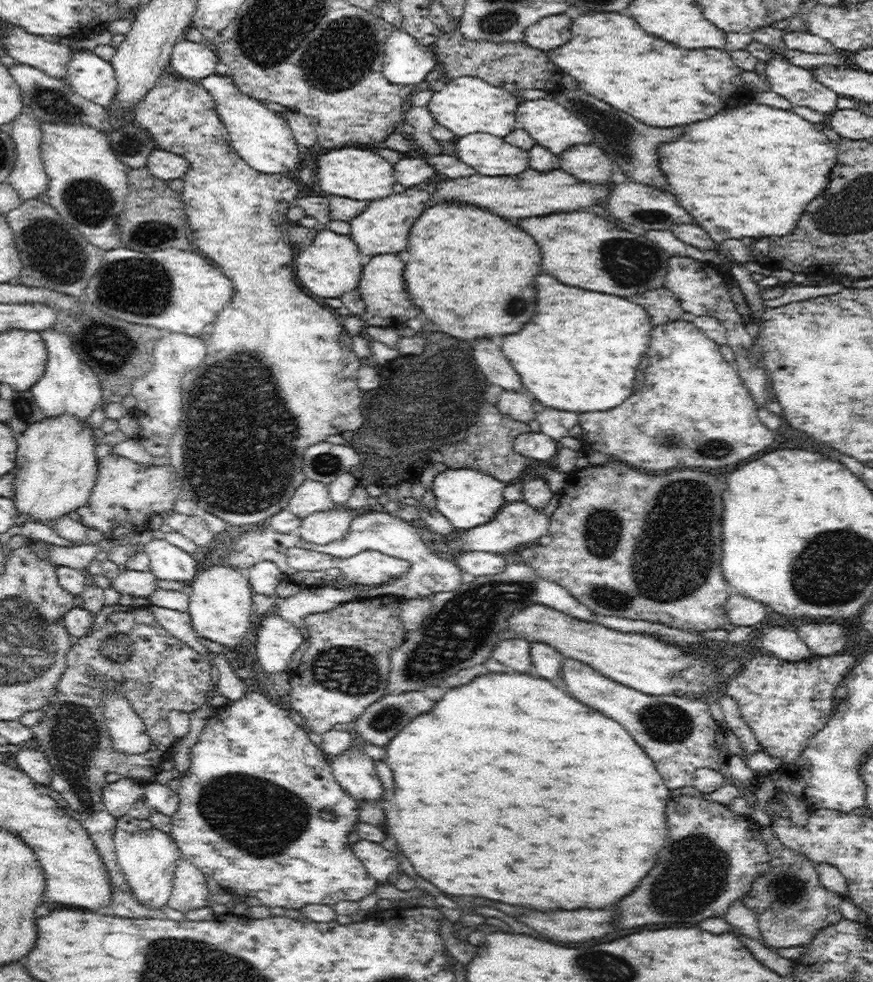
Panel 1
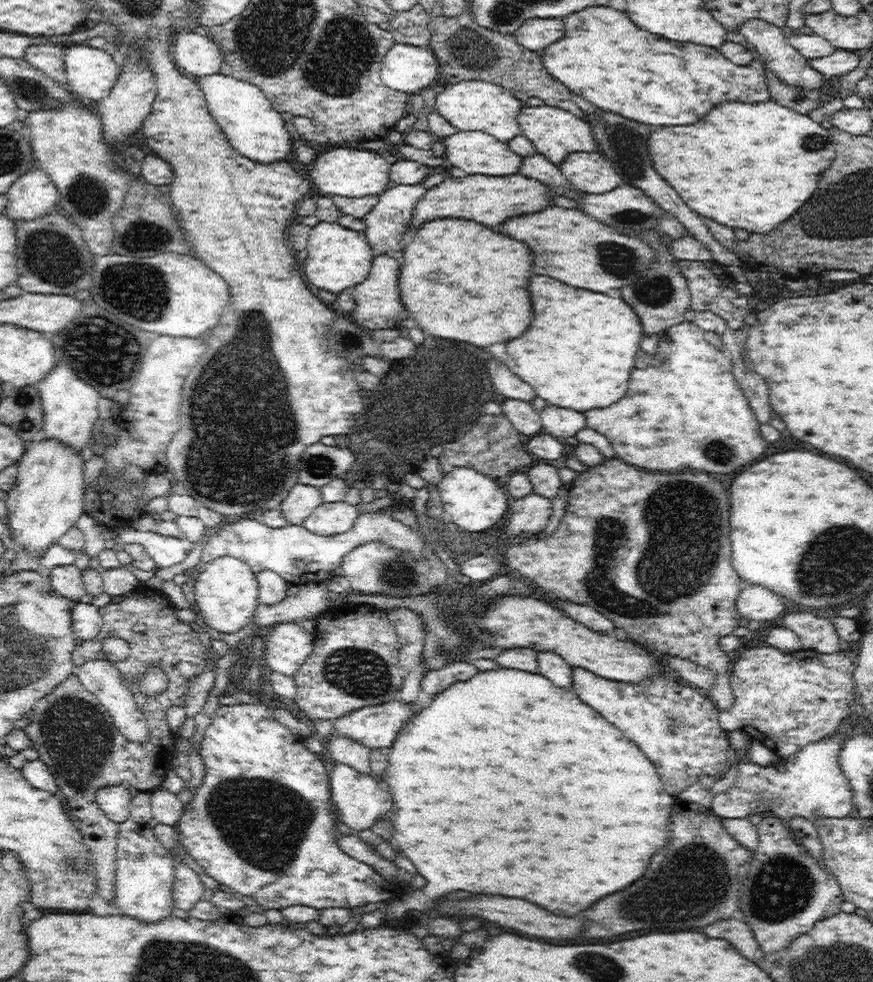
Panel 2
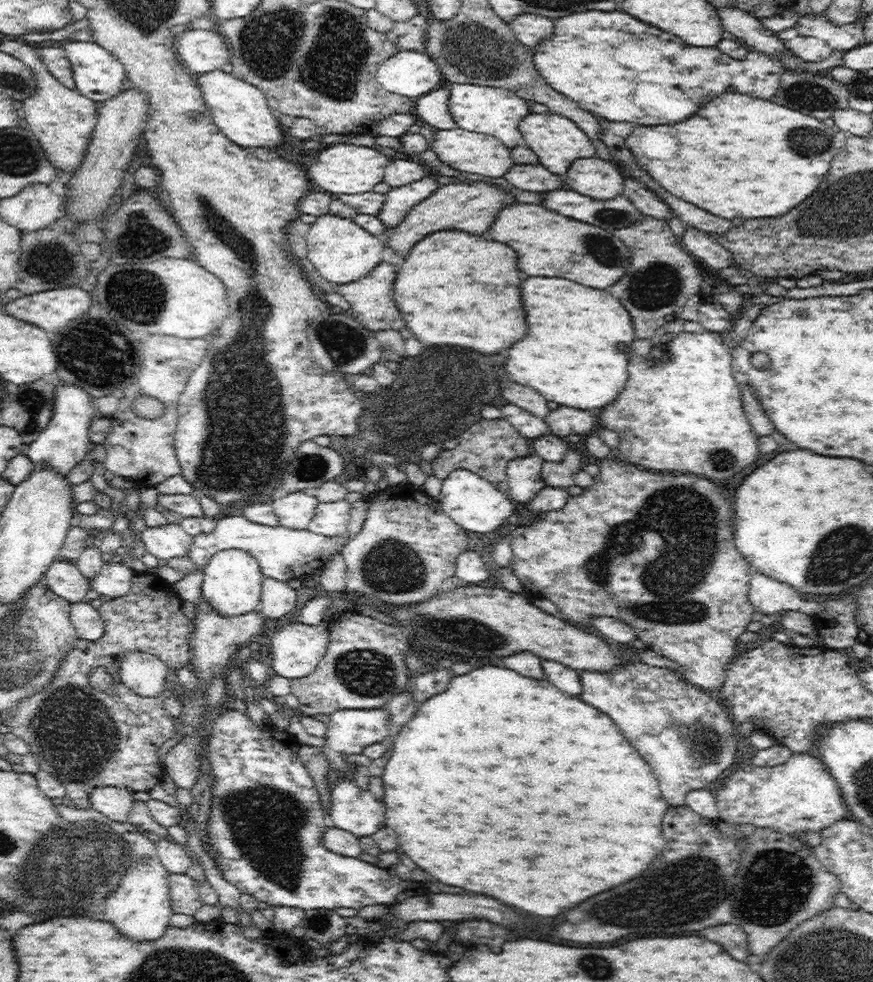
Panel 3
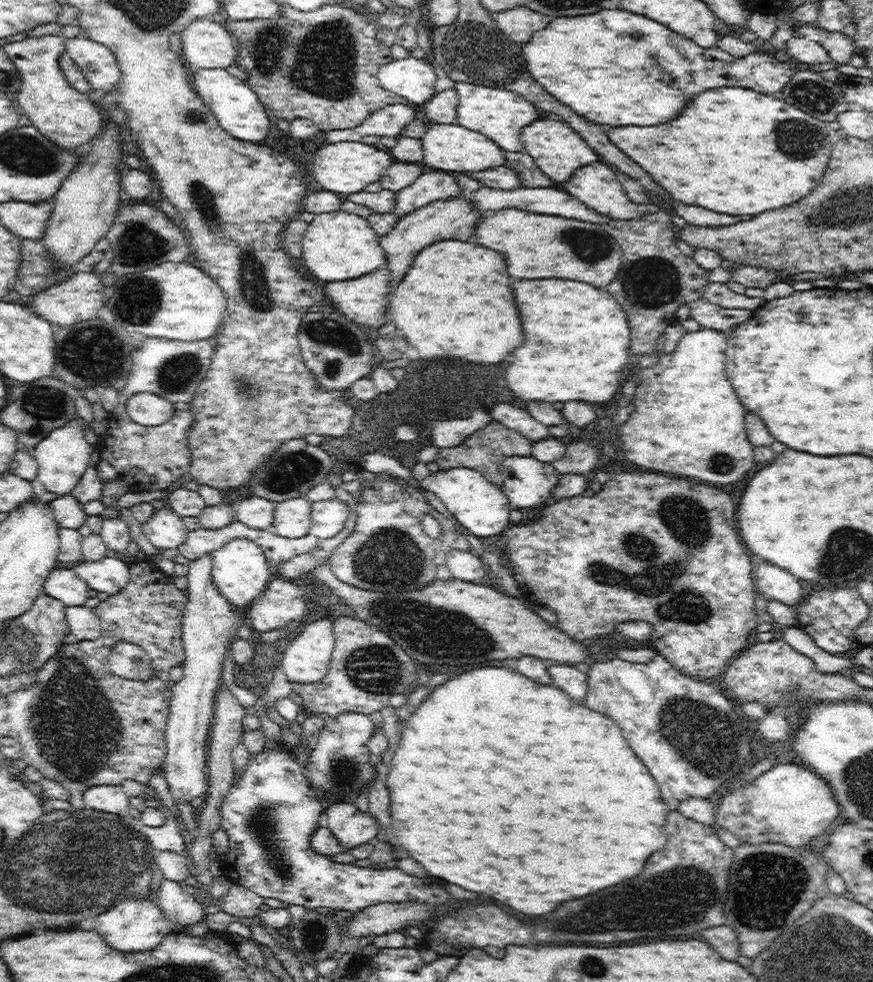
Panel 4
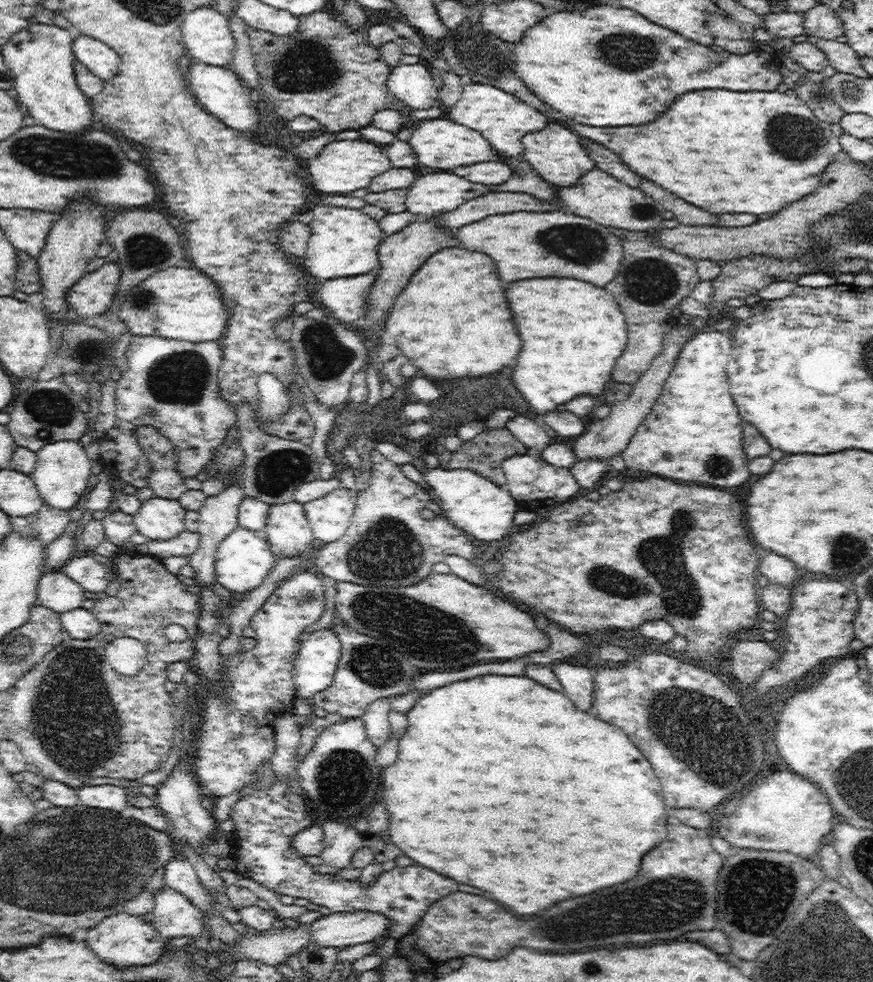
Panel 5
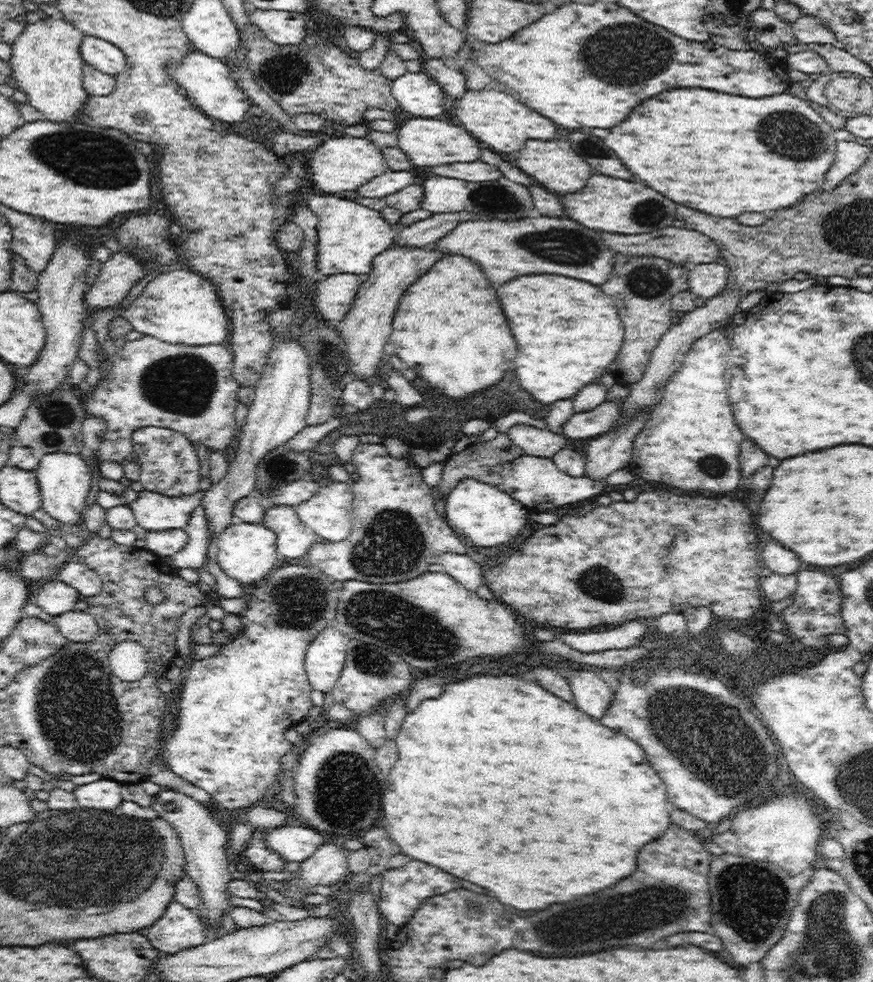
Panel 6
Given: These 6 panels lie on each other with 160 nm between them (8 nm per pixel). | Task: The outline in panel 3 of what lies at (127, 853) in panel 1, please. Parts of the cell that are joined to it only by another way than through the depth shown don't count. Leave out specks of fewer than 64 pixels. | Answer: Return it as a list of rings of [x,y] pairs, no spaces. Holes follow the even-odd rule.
[[[138,831],[120,832],[128,843],[130,859],[118,888],[105,897],[104,920],[112,922],[124,936],[132,940],[158,940],[165,936],[169,920],[173,914],[170,900],[169,872],[160,863],[156,845],[146,833]]]

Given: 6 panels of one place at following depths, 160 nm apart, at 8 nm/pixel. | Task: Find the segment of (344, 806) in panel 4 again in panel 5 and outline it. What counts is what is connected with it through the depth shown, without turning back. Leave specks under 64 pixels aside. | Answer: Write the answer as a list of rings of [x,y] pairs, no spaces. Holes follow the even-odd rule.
[[[330,820],[321,826],[324,833],[324,850],[319,858],[326,866],[340,868],[340,870],[348,868],[355,853],[364,847],[364,834],[358,833],[353,822],[348,826],[344,822]]]

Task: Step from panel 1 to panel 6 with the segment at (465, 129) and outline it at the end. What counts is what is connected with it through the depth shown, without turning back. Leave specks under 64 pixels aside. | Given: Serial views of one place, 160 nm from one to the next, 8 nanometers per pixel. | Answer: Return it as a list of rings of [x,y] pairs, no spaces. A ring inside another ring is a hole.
[[[498,86],[484,87],[482,90],[467,90],[455,102],[451,114],[458,118],[458,124],[468,132],[482,140],[488,148],[503,156],[514,156],[528,138],[532,140],[554,140],[556,138],[556,126],[552,120],[540,116],[538,112],[532,112],[522,102],[516,102],[512,94],[506,94],[505,89]]]

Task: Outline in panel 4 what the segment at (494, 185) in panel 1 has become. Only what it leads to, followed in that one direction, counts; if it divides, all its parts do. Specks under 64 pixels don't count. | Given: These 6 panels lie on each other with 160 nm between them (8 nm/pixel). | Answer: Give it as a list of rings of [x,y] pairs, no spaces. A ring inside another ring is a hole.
[[[465,192],[454,198],[434,200],[428,206],[422,206],[410,214],[401,216],[396,226],[380,239],[380,246],[387,258],[391,290],[400,284],[404,274],[412,266],[416,254],[424,250],[426,246],[440,242],[440,240],[470,240],[472,242],[480,214],[482,212],[475,209],[473,202],[470,202],[468,193]]]

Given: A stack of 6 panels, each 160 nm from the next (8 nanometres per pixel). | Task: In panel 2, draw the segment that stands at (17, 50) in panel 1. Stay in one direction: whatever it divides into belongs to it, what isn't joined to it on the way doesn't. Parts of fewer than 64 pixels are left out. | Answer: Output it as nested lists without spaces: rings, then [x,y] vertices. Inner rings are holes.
[[[47,43],[32,44],[25,50],[24,59],[53,78],[65,89],[69,88],[65,69],[66,46]]]

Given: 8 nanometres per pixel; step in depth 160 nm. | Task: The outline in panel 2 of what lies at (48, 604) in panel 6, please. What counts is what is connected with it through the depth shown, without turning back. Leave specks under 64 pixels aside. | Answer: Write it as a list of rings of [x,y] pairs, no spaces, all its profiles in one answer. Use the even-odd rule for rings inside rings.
[[[76,565],[55,566],[50,570],[49,579],[53,590],[72,601],[80,601],[87,594],[81,570]]]

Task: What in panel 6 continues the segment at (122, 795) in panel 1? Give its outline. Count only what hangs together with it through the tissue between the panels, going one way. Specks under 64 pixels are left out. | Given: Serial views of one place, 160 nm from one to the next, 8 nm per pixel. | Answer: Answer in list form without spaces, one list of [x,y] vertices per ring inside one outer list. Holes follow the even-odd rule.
[[[102,778],[88,784],[77,784],[73,791],[77,805],[88,809],[112,811],[123,802],[121,783]]]

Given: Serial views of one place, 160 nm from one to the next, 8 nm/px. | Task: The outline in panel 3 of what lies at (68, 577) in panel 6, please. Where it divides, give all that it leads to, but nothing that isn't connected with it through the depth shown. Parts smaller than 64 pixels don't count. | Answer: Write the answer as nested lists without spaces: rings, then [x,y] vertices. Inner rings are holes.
[[[106,561],[99,573],[90,580],[91,588],[110,599],[125,597],[131,590],[134,576],[135,571],[130,568],[129,563],[122,565],[119,562]]]

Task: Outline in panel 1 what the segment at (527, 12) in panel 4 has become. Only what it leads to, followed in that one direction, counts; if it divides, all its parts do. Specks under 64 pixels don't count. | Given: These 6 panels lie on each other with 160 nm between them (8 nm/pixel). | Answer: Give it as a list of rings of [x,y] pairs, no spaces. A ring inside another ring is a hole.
[[[566,14],[545,16],[526,28],[523,41],[532,48],[548,52],[570,40],[570,26],[572,18]]]

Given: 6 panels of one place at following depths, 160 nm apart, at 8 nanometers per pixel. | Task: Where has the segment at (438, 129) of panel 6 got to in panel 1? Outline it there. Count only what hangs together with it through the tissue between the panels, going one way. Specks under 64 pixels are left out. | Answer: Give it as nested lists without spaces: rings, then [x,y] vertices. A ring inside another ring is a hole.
[[[475,132],[455,139],[455,156],[486,176],[520,174],[528,168],[528,152],[503,138]]]

